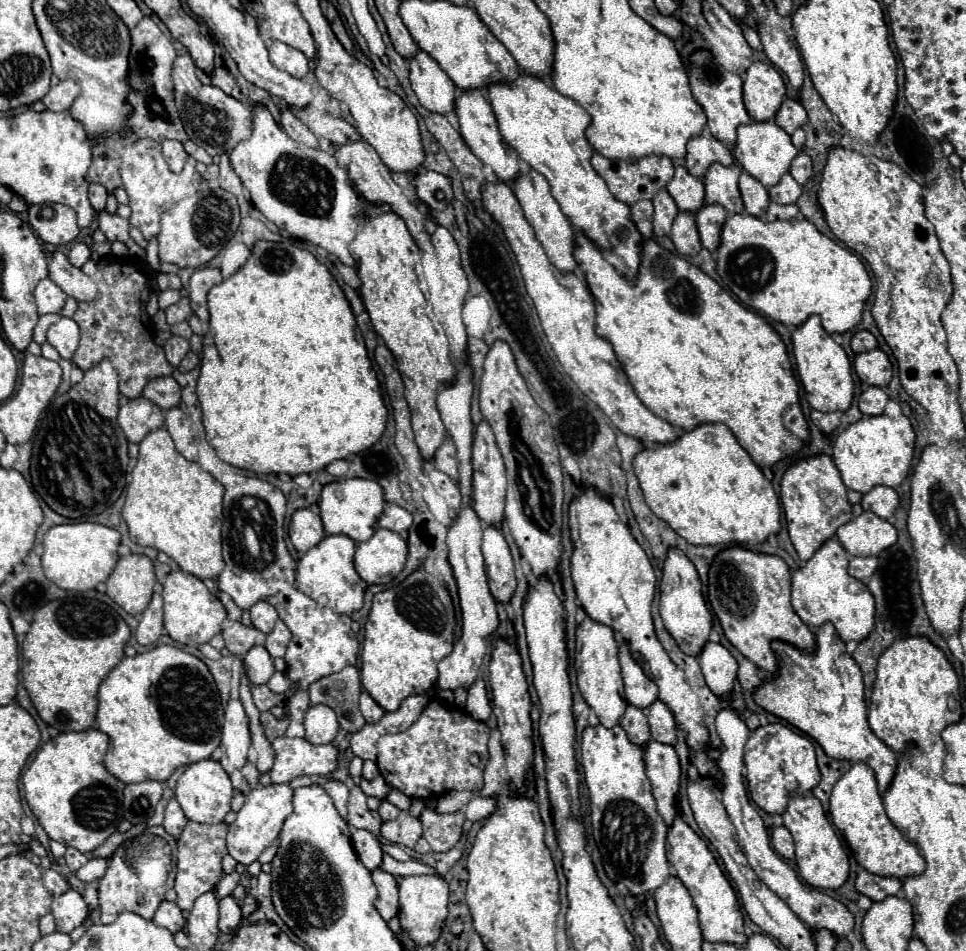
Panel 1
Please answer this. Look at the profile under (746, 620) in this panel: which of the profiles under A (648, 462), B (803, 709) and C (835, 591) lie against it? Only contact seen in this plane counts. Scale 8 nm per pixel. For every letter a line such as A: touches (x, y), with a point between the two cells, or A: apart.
A: touches (735, 544)
B: touches (790, 644)
C: touches (792, 605)

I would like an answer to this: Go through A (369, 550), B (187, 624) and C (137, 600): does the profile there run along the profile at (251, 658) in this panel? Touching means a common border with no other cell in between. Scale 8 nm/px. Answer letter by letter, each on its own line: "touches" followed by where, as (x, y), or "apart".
A: apart
B: apart
C: apart

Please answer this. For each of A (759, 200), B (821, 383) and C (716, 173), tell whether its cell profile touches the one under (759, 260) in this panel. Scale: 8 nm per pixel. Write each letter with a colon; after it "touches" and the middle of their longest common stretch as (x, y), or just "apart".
A: touches (753, 214)
B: touches (820, 322)
C: touches (735, 212)

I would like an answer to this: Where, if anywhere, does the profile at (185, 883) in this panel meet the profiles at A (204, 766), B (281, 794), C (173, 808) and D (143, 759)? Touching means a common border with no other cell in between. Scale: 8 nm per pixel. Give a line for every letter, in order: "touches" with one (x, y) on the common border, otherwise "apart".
A: touches (205, 822)
B: touches (225, 840)
C: touches (182, 829)
D: apart

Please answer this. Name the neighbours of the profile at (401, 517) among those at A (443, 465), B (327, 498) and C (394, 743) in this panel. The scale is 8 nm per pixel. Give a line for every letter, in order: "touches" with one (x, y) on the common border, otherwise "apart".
A: apart
B: touches (378, 515)
C: apart

